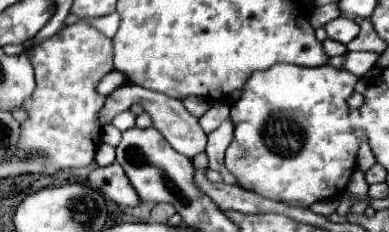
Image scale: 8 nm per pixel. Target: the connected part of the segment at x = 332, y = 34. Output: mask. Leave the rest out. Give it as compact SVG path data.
M337 17L337 19L333 19L333 21L329 21L329 23L325 25L325 31L327 31L327 37L329 37L329 39L347 45L351 39L357 37L359 25L357 25L355 21L345 19L345 17Z

